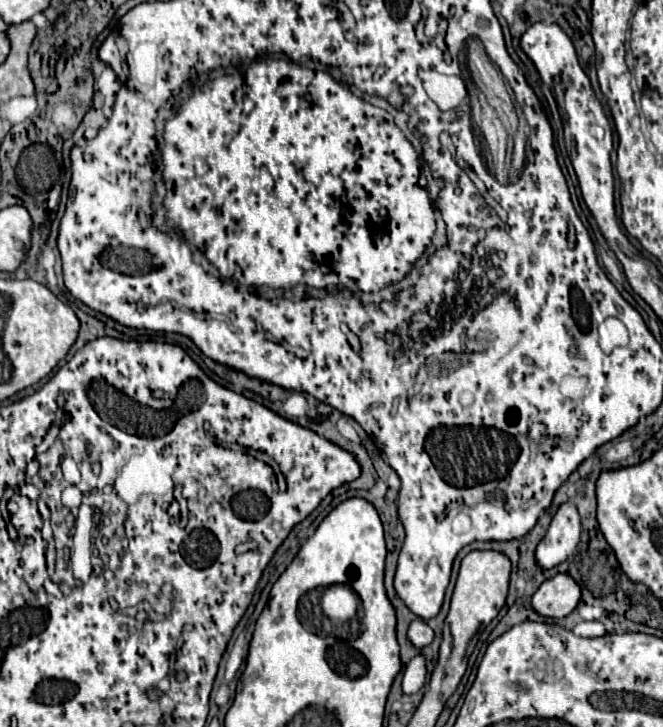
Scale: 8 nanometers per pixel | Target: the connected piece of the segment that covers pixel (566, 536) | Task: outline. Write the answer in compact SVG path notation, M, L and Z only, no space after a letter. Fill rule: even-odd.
M570 502L562 504L546 530L546 536L536 546L536 564L542 570L550 570L568 560L580 542L580 528L578 510Z

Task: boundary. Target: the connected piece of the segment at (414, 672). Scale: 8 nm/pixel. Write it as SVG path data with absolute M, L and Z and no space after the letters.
M416 656L404 670L404 678L402 678L402 690L406 694L416 694L426 680L426 664L424 664L424 656Z

